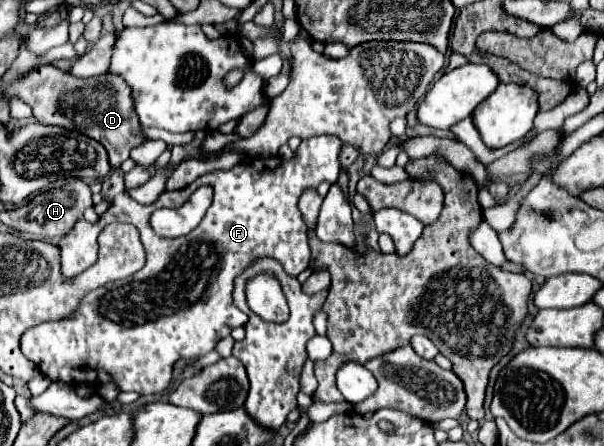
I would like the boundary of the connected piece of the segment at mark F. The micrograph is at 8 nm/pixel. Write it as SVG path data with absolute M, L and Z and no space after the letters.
M320 135L320 137L304 139L292 159L282 159L282 157L250 159L228 171L214 171L212 175L198 177L194 183L190 183L184 189L196 189L200 185L212 183L214 201L206 217L198 225L198 229L178 239L158 237L148 225L152 207L150 205L142 207L126 193L120 193L110 205L110 209L98 219L98 223L90 225L88 221L82 219L60 241L62 275L74 277L76 273L82 273L86 267L90 267L96 261L96 253L98 253L96 239L100 231L114 221L132 223L140 231L140 239L146 251L146 265L138 273L126 279L106 283L104 287L90 291L70 319L30 327L22 335L22 353L32 363L36 363L36 367L52 381L70 383L76 379L76 373L82 373L82 377L86 377L94 385L116 381L122 391L136 391L140 395L164 391L172 379L172 367L178 359L202 357L208 351L212 351L220 339L228 337L234 327L246 325L248 321L246 313L242 313L232 301L234 277L238 277L244 269L248 269L254 261L262 257L276 259L284 267L284 271L292 277L298 277L310 265L308 227L300 215L298 199L304 193L304 189L316 189L322 181L328 181L330 185L336 183L342 171L342 167L338 165L340 151L342 151L342 141L338 137Z

